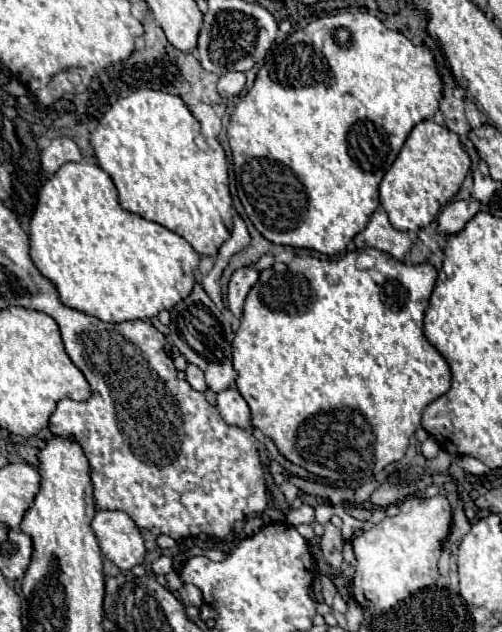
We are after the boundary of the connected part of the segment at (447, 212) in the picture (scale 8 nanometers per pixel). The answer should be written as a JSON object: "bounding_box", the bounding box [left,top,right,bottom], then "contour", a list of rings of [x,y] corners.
{"bounding_box":[438,198,480,236],"contour":[[[474,198],[460,200],[460,202],[450,202],[448,206],[442,208],[438,216],[438,232],[442,236],[454,236],[456,232],[462,232],[466,222],[480,210],[480,204]]]}

